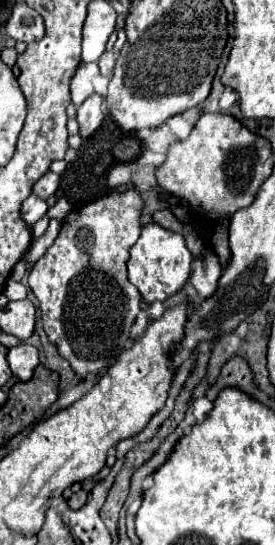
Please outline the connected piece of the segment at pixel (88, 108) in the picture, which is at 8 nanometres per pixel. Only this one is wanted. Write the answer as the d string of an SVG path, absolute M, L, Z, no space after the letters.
M93 94L89 96L79 108L77 108L77 122L79 122L79 136L85 140L89 138L103 122L103 112L101 112L103 98Z

